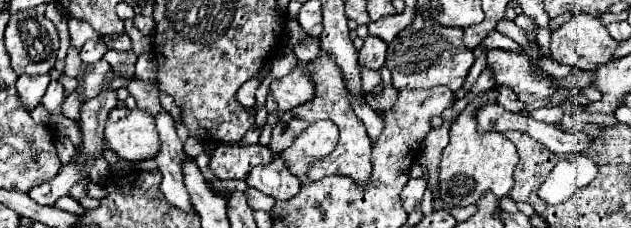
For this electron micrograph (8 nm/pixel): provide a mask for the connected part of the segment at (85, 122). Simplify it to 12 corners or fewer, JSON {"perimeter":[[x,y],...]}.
{"perimeter":[[108,83],[82,105],[82,139],[86,155],[102,155],[104,123],[116,107]]}

